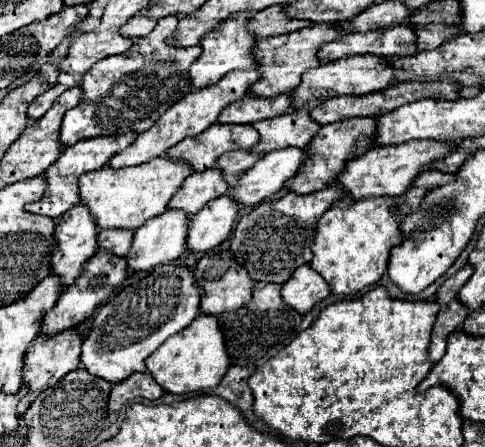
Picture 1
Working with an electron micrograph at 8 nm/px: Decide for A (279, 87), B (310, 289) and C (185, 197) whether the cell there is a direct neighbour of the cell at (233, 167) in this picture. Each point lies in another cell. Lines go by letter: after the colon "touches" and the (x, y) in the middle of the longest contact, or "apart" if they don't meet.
A: apart
B: apart
C: touches (223, 175)

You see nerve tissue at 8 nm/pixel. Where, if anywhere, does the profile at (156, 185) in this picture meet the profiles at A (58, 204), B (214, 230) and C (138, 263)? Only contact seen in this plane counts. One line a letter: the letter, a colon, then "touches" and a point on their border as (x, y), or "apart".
A: touches (84, 173)
B: apart
C: touches (150, 219)

